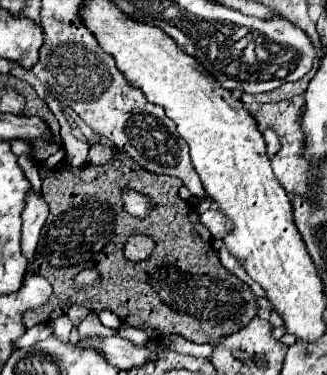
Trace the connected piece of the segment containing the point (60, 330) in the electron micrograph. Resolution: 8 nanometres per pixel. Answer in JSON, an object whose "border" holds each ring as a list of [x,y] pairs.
{"border":[[[65,314],[55,320],[52,320],[50,322],[50,326],[52,327],[53,334],[56,337],[63,341],[69,341],[73,324]]]}

